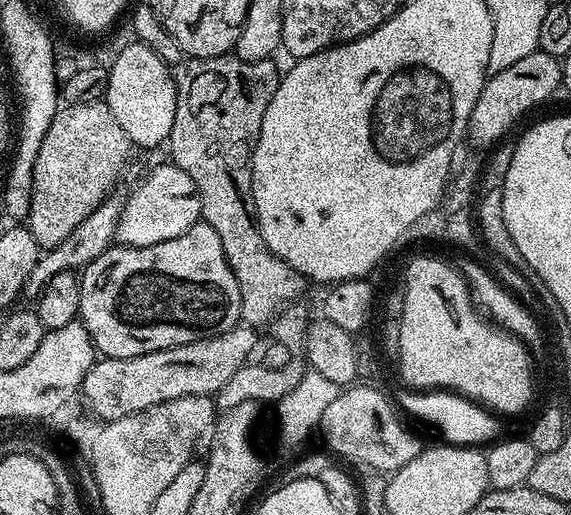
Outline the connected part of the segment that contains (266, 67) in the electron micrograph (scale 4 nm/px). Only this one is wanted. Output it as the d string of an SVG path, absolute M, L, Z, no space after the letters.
M231 53L217 58L190 58L174 67L176 79L176 119L168 137L167 145L172 146L171 161L194 180L200 197L201 219L222 240L222 252L238 280L240 289L240 316L247 325L260 328L283 306L291 304L304 294L306 279L277 254L270 252L266 240L256 225L256 205L252 199L252 153L262 132L262 116L274 100L274 92L282 77L282 70L275 66L272 58L266 60L242 60Z

